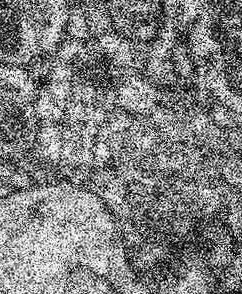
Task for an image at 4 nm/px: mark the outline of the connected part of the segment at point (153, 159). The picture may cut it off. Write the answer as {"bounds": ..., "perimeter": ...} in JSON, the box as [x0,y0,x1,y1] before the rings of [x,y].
{"bounds":[89,106,225,274],"perimeter":[[[167,106],[149,114],[111,113],[93,145],[89,187],[119,224],[129,262],[140,274],[153,271],[202,220],[225,204],[225,185],[211,157]]]}

